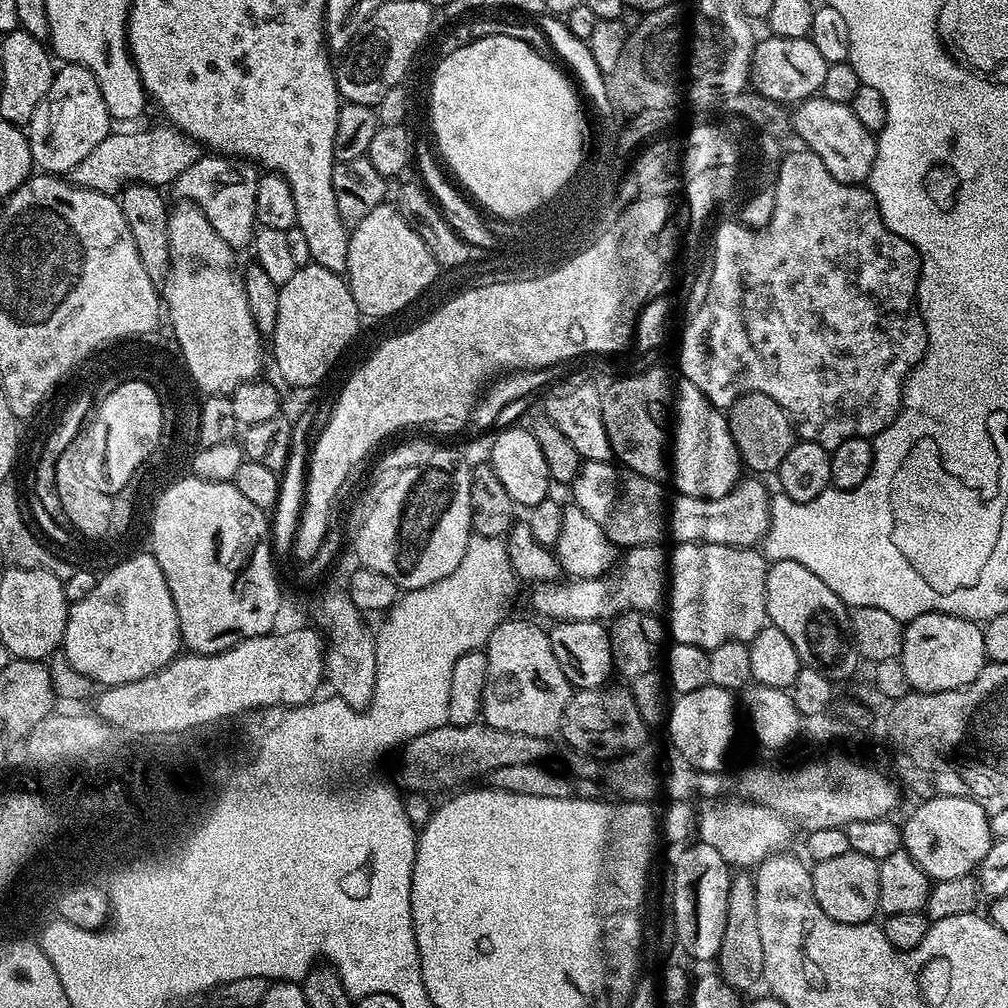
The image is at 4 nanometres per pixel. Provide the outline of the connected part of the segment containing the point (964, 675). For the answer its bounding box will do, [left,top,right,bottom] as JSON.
[898,612,984,692]

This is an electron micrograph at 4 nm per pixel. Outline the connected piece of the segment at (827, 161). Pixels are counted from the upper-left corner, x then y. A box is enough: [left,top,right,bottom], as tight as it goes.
[791,94,876,185]

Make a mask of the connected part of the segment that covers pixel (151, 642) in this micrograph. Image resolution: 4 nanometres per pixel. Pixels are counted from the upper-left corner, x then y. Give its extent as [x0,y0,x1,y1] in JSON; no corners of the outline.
[62,555,181,685]

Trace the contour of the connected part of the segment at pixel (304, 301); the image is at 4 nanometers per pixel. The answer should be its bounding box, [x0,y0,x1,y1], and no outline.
[270,264,362,388]

